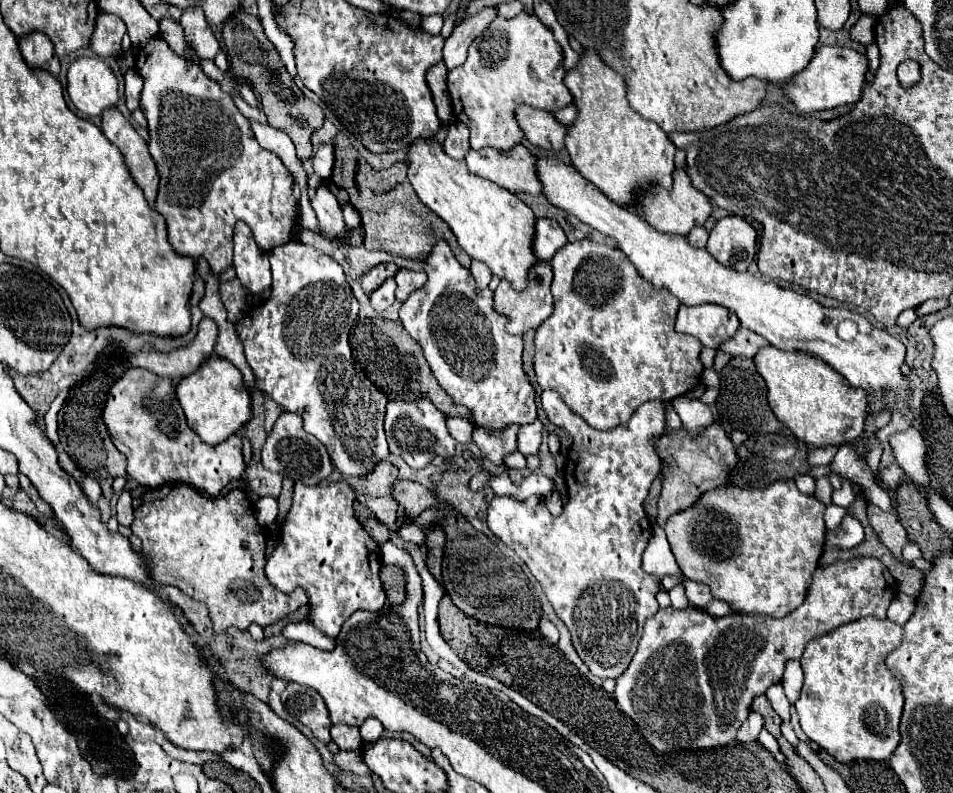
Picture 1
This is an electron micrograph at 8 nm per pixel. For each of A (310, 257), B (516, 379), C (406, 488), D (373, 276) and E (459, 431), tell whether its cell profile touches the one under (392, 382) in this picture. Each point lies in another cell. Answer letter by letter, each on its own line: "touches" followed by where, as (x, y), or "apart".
A: touches (360, 365)
B: touches (432, 370)
C: apart
D: apart
E: touches (459, 416)

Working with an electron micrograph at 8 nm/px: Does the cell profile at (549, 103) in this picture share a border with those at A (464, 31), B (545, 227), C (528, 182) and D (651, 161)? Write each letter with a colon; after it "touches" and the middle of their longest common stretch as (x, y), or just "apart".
A: touches (470, 45)
B: apart
C: touches (495, 148)
D: touches (567, 88)

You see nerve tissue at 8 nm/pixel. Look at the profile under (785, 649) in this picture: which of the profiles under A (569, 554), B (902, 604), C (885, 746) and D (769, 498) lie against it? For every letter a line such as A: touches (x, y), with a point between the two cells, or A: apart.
A: touches (638, 642)
B: touches (889, 604)
C: touches (836, 628)
D: touches (790, 611)

